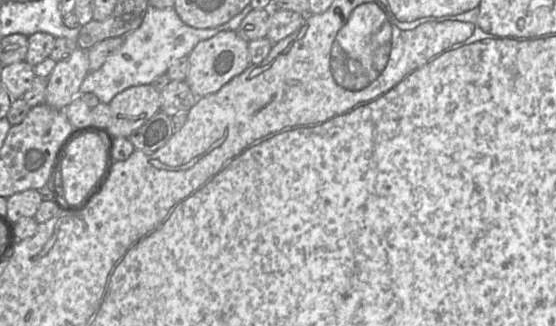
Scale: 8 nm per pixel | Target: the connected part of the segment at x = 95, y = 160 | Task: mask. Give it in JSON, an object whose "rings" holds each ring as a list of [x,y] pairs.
{"rings":[[[86,134],[76,139],[62,160],[63,199],[60,202],[77,204],[101,177],[104,164],[104,148],[97,135]]]}

